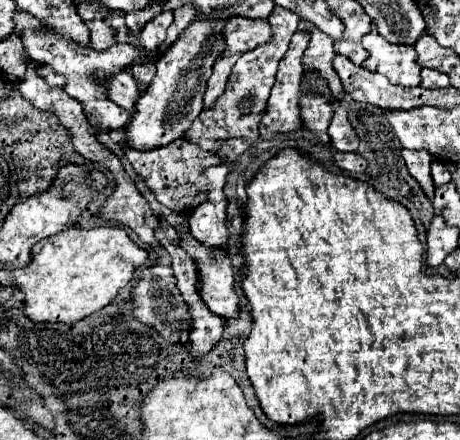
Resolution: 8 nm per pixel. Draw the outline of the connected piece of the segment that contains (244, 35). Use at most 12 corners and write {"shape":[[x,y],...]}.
{"shape":[[229,18],[225,52],[245,54],[269,40],[269,22]]}

